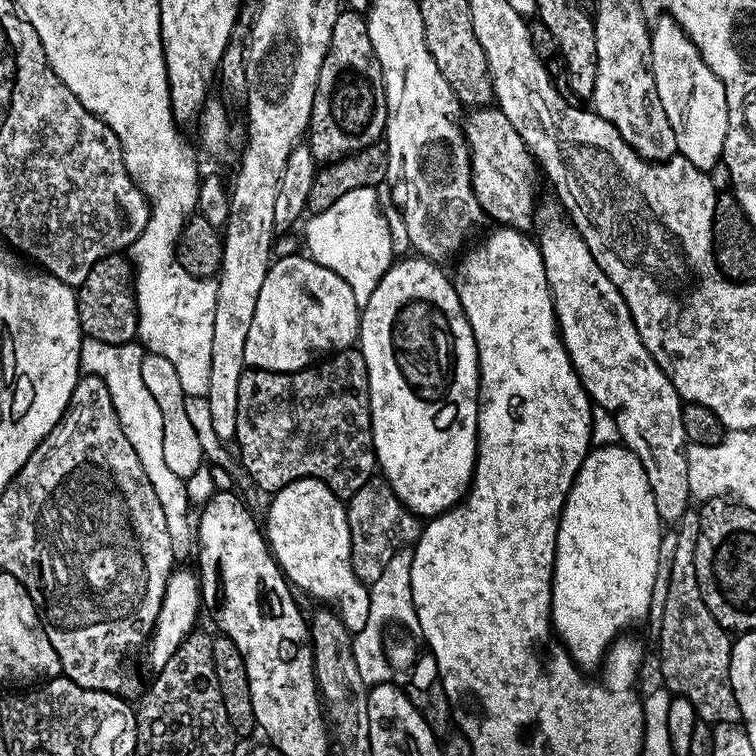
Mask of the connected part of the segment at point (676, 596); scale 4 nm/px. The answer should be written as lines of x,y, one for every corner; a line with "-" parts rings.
689,510
678,522
680,532
675,533
674,567
670,570
670,587
666,589
666,606
662,610
662,634
658,637
660,644
660,676
663,687
669,693
686,698
690,706
694,706
697,717
707,724
740,724
740,707
736,701
734,690
730,686
730,658
732,657
732,641
727,628
723,628
706,610
706,602
702,602
702,590
698,586
698,574
694,570
694,550
698,542
700,529
699,511

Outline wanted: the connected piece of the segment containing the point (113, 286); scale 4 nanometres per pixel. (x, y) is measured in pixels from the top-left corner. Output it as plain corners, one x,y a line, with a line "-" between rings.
127,255
104,256
86,274
86,282
75,289
81,333
87,339
111,344
131,344
136,334
136,298
130,285
134,272

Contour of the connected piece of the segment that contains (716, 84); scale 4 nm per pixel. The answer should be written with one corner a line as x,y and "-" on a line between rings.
664,14
651,25
652,73
662,110
670,118
670,130
674,130
676,150
694,166
712,170
721,163
726,146
728,107
726,90
716,72
705,62
698,46
686,33
683,26
671,16

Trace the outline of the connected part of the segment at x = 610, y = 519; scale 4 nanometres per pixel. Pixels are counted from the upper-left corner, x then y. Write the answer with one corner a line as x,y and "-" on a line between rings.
623,443
604,444
601,448
593,447
589,451
588,457
582,462
578,474
574,478
572,488
568,491
568,496
564,499
564,509
560,515
560,525
556,535
556,557
552,567
552,626
555,635
558,637
564,649
568,651
576,667
581,670
595,669
608,655
609,648
621,634
627,633
628,628
635,624
643,625
648,618
650,610
650,590
654,590
654,577
658,571
658,546
662,535
662,521
658,514
658,506
654,506
654,494
650,490
650,482
646,478
646,470
642,470
642,462
631,450
624,447

